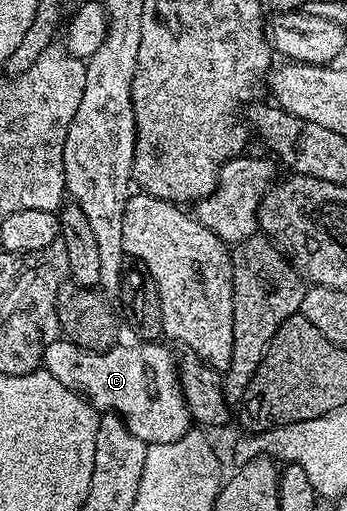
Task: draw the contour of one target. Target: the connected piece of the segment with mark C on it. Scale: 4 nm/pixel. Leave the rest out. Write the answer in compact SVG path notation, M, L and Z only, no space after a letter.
M63 337L53 338L44 350L43 370L48 371L66 389L79 391L97 412L115 413L142 442L165 443L166 441L178 441L193 426L192 414L184 404L184 394L180 388L180 372L176 366L173 352L167 351L160 341L132 341L129 347L117 345L109 351L83 351L78 345L68 342Z

